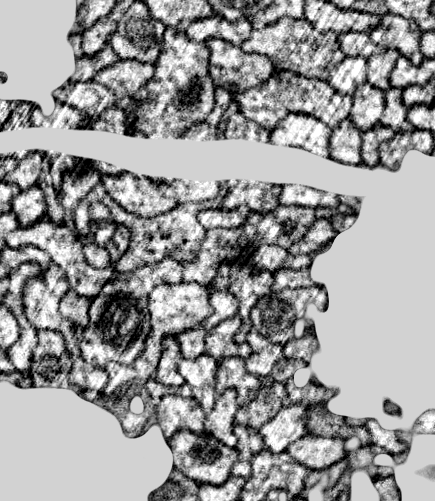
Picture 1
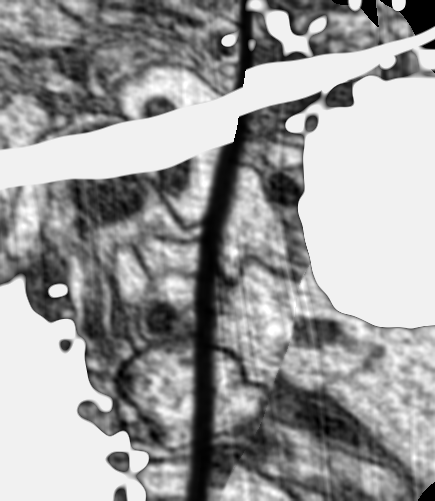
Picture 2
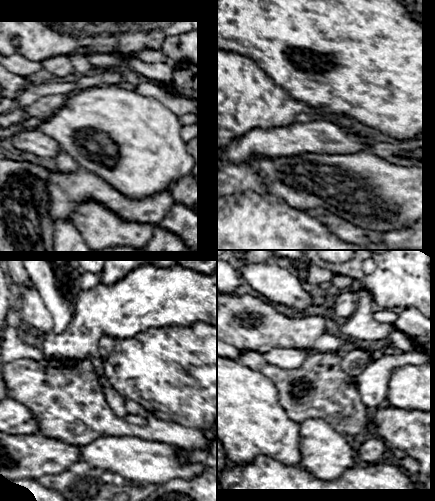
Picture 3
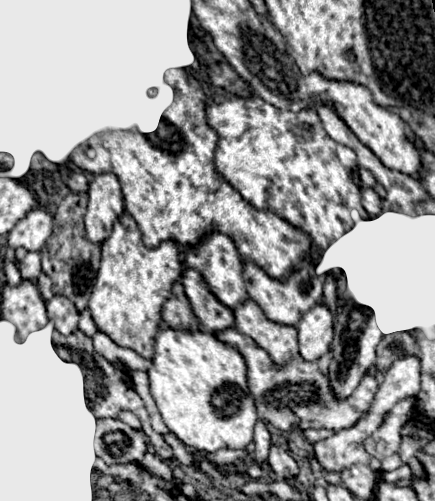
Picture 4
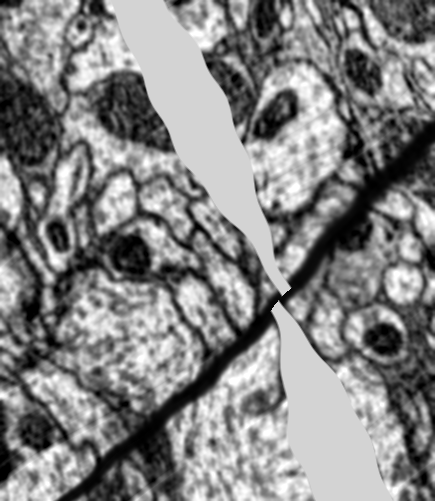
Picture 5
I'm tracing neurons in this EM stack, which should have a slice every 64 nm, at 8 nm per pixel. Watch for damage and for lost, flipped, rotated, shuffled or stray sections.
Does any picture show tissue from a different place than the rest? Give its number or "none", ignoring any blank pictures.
1

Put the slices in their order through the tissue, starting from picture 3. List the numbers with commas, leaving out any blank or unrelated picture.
3, 4, 2, 5

